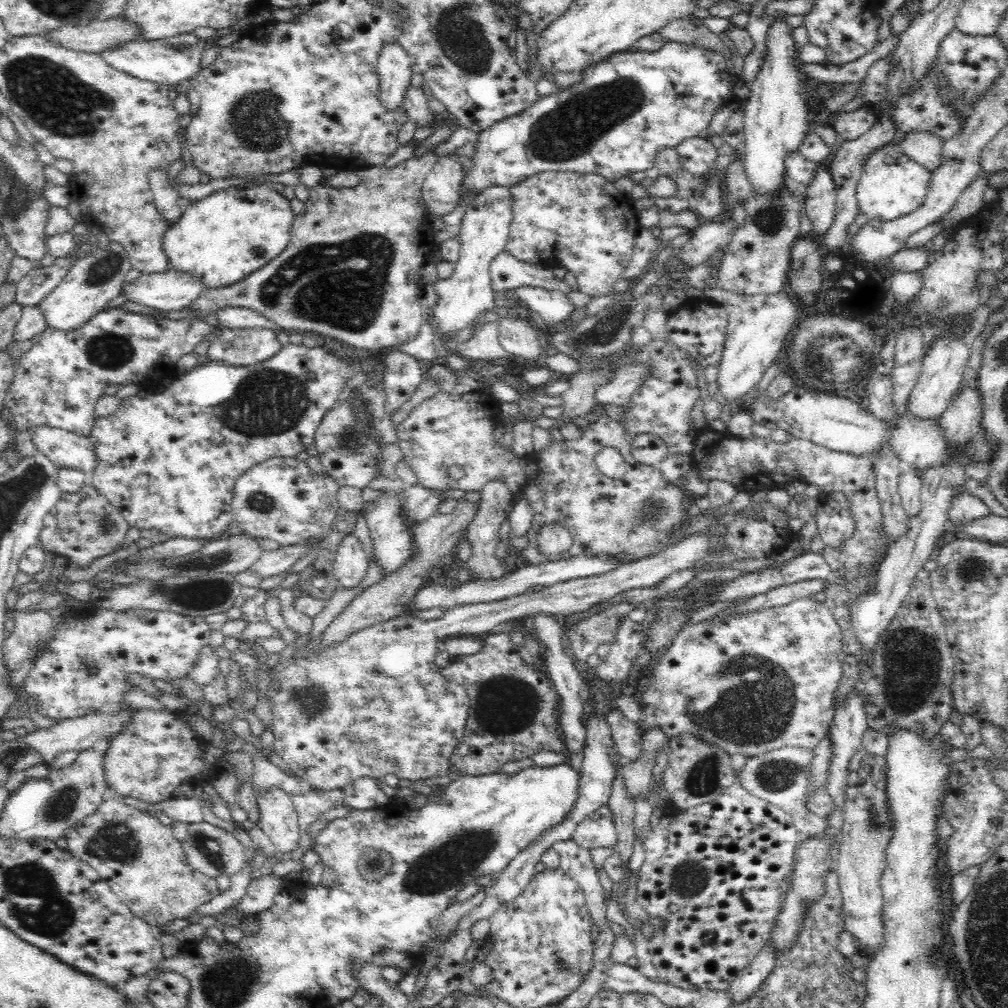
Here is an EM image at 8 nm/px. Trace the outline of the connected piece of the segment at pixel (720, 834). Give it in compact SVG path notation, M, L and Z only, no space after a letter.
M738 780L732 786L725 788L714 798L712 802L700 803L685 811L670 811L664 814L662 820L655 826L644 845L644 864L638 872L636 880L637 901L640 906L655 918L665 922L660 932L654 933L654 938L649 942L649 951L652 955L654 968L656 968L658 980L670 986L683 988L684 990L728 990L732 980L746 969L764 946L767 946L769 932L775 925L775 916L780 907L780 886L785 877L793 870L795 850L800 842L800 835L796 829L793 816L788 812L750 794Z

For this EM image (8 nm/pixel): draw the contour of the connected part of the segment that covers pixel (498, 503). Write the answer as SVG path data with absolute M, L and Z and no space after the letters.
M502 481L488 482L481 490L477 513L474 515L472 522L466 527L464 535L472 547L472 554L464 564L471 572L470 580L472 581L497 579L508 572L504 561L496 558L495 550L500 541L498 534L500 524L509 517L510 511L516 502L513 496L514 494L511 494Z

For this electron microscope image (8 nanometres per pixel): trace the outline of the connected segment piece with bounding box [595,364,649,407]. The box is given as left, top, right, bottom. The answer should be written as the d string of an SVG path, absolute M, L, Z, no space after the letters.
M626 364L618 370L612 382L597 389L595 398L598 405L622 407L629 402L631 395L645 382L649 370L641 364Z

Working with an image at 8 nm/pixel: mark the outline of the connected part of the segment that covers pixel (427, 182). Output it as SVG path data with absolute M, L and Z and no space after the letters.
M458 155L438 157L421 186L426 212L441 217L450 214L461 199L462 180L464 170Z

